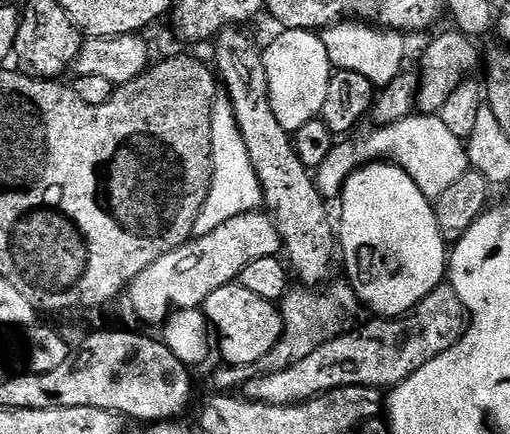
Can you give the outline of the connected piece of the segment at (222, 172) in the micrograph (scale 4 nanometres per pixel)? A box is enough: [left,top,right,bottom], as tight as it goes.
[193,95,263,237]

